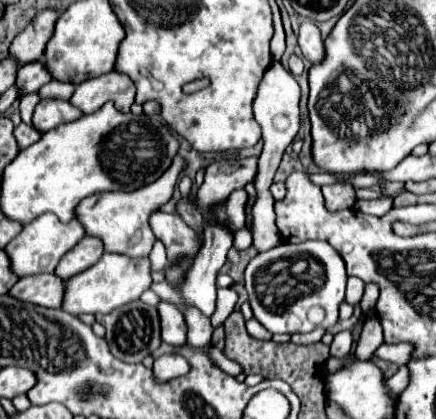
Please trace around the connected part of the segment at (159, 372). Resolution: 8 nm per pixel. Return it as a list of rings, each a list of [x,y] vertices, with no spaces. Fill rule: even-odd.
[[[173,353],[173,355],[163,355],[155,359],[153,377],[157,379],[157,383],[167,383],[169,379],[177,379],[187,373],[189,373],[189,361],[183,355]]]

